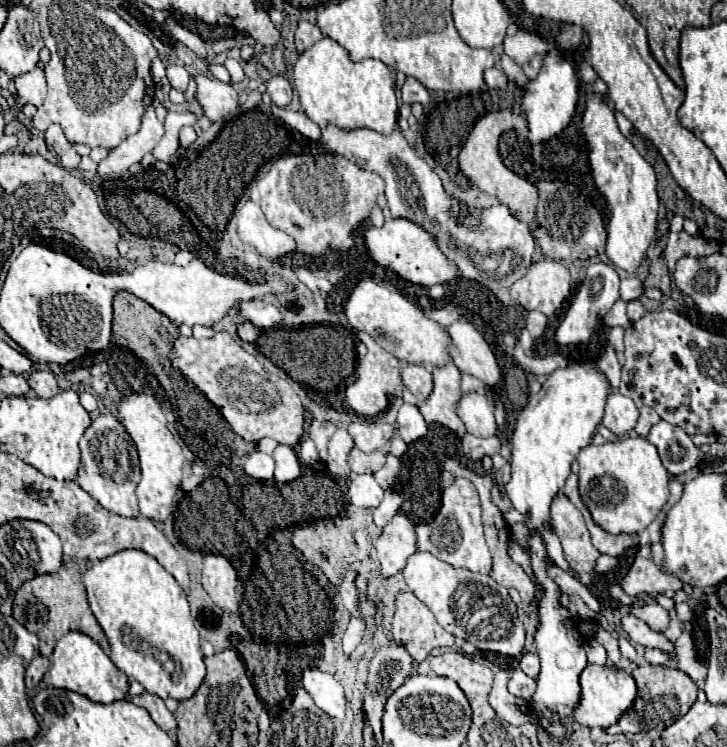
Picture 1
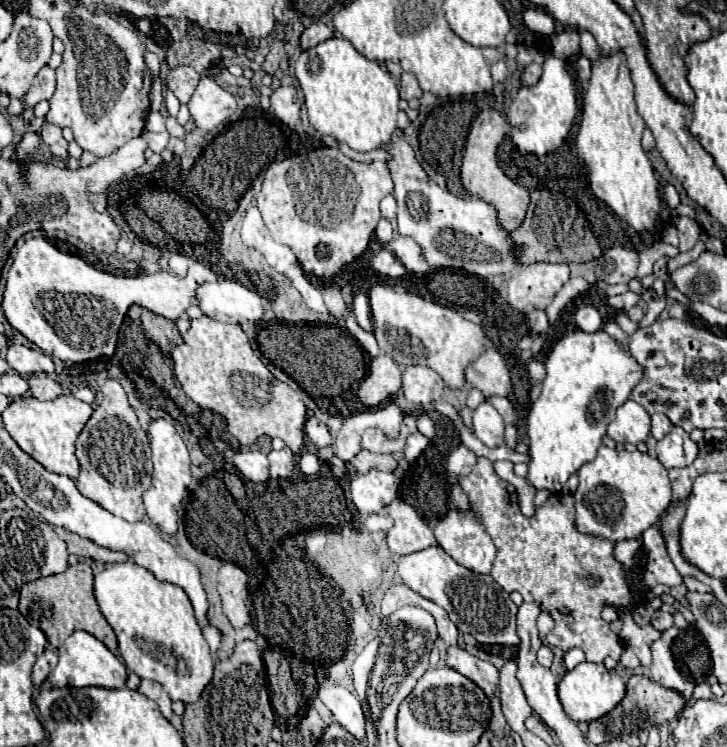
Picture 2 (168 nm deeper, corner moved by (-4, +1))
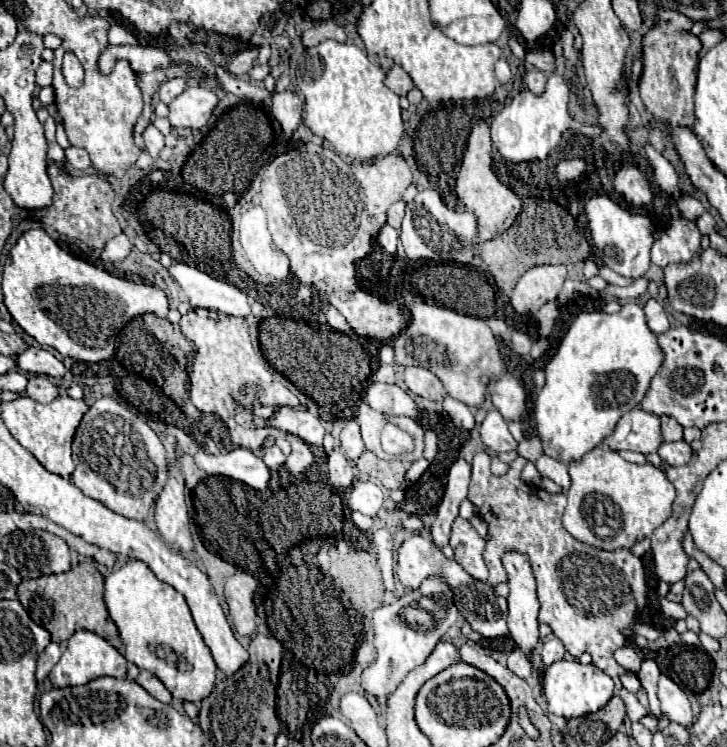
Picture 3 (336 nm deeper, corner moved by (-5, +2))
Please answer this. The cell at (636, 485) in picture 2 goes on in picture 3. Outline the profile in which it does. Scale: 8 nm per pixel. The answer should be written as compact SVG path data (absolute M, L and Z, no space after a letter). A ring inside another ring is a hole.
M598 446L584 460L568 466L572 486L568 490L568 506L562 516L564 528L590 546L602 550L632 548L638 540L652 536L652 532L672 514L674 486L664 470L654 464L626 462L618 452Z

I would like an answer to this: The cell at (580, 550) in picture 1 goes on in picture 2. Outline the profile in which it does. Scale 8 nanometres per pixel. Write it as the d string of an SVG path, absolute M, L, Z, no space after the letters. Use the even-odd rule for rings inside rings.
M479 457L469 477L459 483L497 547L491 577L505 591L519 591L523 599L527 595L529 601L539 603L541 611L555 619L555 629L547 635L547 641L563 651L579 647L591 663L601 663L605 657L619 659L623 643L609 629L609 623L601 619L601 611L607 605L627 607L631 603L627 573L615 559L611 541L583 535L575 529L573 497L555 493L535 509L533 517L525 517L513 485L503 481L485 457Z

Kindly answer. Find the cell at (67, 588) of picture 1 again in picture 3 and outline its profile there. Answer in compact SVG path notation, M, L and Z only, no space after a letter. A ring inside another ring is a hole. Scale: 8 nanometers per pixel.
M80 562L78 566L74 566L74 568L70 568L68 572L62 572L62 574L40 576L38 580L32 580L32 584L34 584L34 592L40 594L42 598L50 600L54 606L58 606L64 612L68 608L72 612L74 620L76 620L76 628L90 630L90 632L102 636L104 640L108 640L110 644L114 644L116 648L122 648L122 642L120 642L120 636L118 636L118 628L112 622L112 618L108 616L104 600L102 600L104 582L102 582L102 574L96 570L94 562Z

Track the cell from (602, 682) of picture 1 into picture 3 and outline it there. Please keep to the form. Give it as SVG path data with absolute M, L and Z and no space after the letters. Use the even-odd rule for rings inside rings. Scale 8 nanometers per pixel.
M558 660L544 670L542 696L546 698L548 710L552 714L564 718L578 718L598 712L608 704L608 700L614 696L614 680L594 664L580 664L578 660Z

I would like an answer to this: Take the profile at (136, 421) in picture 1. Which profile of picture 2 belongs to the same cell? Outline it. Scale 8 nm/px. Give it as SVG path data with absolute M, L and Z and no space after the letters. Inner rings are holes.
M155 419L151 421L149 427L149 441L151 441L151 451L153 451L153 483L151 487L143 493L145 509L153 525L157 525L163 533L175 535L177 533L177 519L179 519L179 507L183 501L183 495L187 493L187 473L189 473L189 451L179 437L177 429L165 421L165 419Z

